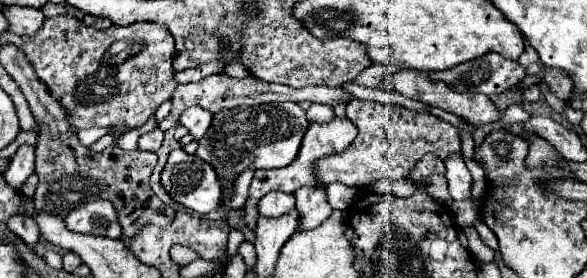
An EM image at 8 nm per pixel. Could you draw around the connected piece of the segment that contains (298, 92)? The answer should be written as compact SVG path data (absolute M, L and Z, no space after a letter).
M213 74L213 76L203 78L201 82L179 84L177 90L175 90L175 94L171 96L171 112L169 112L169 116L163 122L159 122L159 128L163 132L167 132L169 128L177 126L181 112L185 108L189 108L189 106L201 106L201 108L209 110L211 114L217 114L219 110L229 110L229 108L239 108L239 106L253 106L253 104L263 104L263 102L285 102L285 100L291 100L291 102L309 100L309 102L323 102L323 104L333 106L339 100L349 102L353 98L351 98L351 94L343 92L341 88L329 88L329 86L291 88L291 86L283 86L283 84L267 84L267 82L261 82L255 76L247 76L243 80L237 80L237 78L231 78L227 74Z

